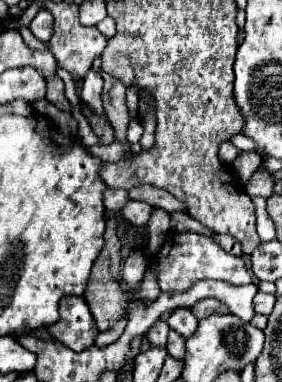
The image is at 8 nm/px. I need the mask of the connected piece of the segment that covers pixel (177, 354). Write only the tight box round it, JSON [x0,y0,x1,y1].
[167,329,186,360]

